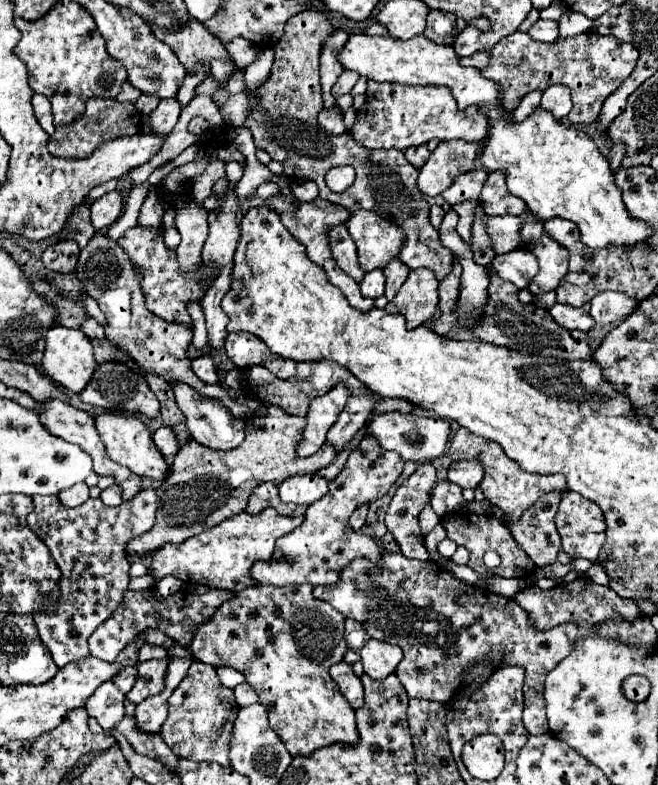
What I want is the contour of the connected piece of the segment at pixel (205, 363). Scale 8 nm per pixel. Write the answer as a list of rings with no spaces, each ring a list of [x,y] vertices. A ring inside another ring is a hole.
[[[203,355],[199,359],[193,361],[193,373],[207,385],[217,385],[219,383],[219,375],[217,375],[217,369],[211,361],[211,357]]]

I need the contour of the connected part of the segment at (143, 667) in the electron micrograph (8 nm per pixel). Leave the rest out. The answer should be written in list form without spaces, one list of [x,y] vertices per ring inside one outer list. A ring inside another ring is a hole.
[[[165,659],[137,663],[137,679],[135,679],[133,689],[127,693],[127,699],[137,705],[143,699],[159,693],[163,689],[165,671],[167,671],[167,661]]]

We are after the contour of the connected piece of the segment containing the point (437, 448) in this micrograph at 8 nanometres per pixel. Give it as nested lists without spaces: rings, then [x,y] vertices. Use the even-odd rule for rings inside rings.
[[[399,411],[377,413],[365,427],[367,427],[367,433],[373,435],[383,449],[397,451],[403,457],[403,461],[415,461],[415,463],[423,463],[427,459],[443,455],[449,441],[449,423],[445,419],[403,415]]]

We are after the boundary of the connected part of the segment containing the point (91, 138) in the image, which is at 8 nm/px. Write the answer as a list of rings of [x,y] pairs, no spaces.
[[[89,97],[85,101],[85,113],[81,113],[75,121],[67,125],[55,127],[55,133],[49,137],[47,149],[55,157],[81,159],[91,155],[91,151],[107,139],[119,135],[133,135],[135,131],[139,131],[139,121],[141,121],[141,113],[135,109],[133,103],[119,103],[117,99],[105,99],[105,97]]]

